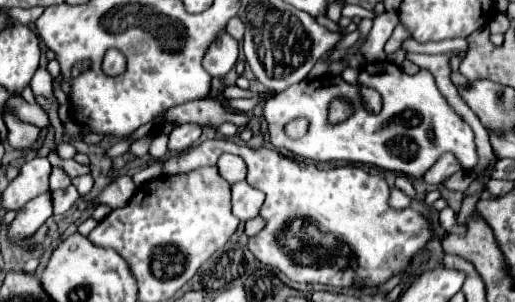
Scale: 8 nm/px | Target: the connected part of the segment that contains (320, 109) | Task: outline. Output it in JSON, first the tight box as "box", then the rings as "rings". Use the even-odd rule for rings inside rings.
{"box":[263,62,478,178],"rings":[[[393,62],[365,64],[357,86],[343,82],[341,76],[329,74],[309,82],[299,82],[267,100],[263,106],[263,116],[269,124],[269,142],[275,148],[285,148],[305,160],[361,162],[413,178],[423,178],[423,174],[437,162],[439,154],[453,153],[464,170],[472,170],[478,161],[475,134],[471,126],[447,104],[445,96],[435,84],[433,74],[429,70],[419,70],[411,76]],[[361,86],[373,88],[381,94],[383,106],[379,114],[365,110],[359,98]],[[339,96],[351,100],[355,114],[349,120],[333,126],[327,122],[327,110],[329,102]],[[295,118],[305,118],[309,122],[305,136],[299,140],[293,140],[285,134],[285,126]]]}

